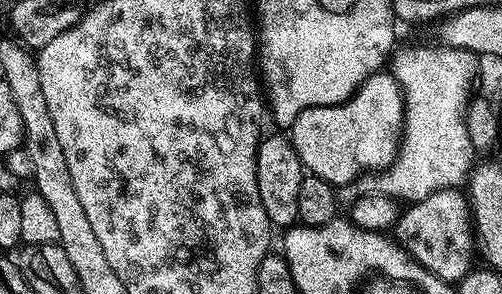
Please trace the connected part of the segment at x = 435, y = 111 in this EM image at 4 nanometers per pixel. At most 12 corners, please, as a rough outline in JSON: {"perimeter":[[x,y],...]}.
{"perimeter":[[409,45],[391,57],[404,102],[391,170],[421,201],[470,180],[465,126],[478,58]]}

